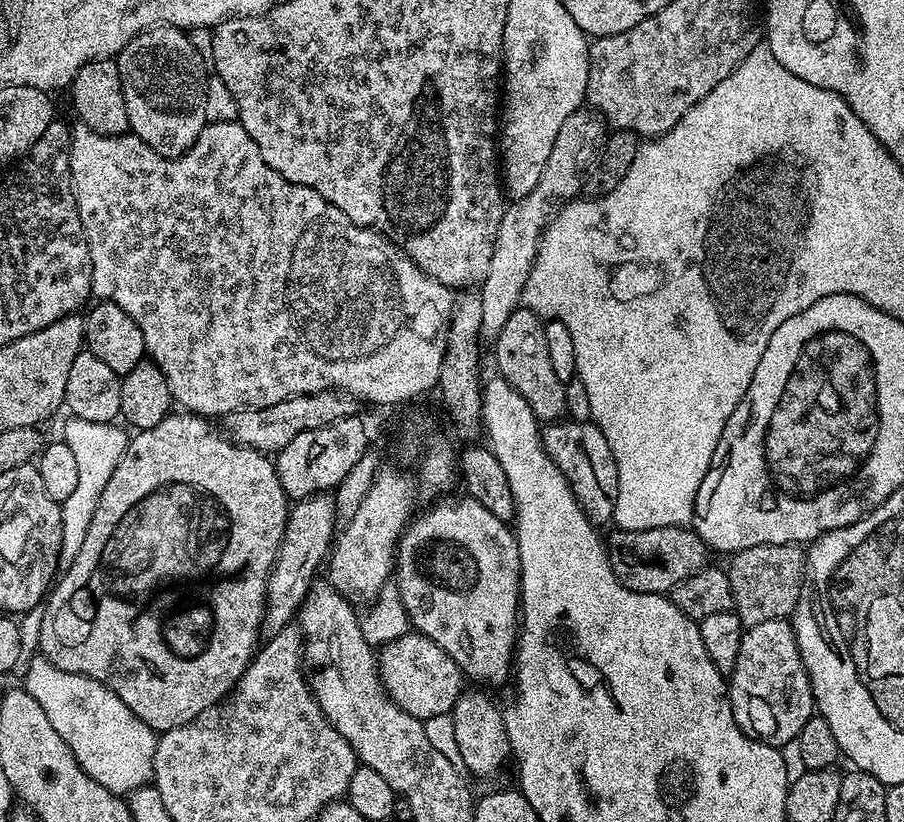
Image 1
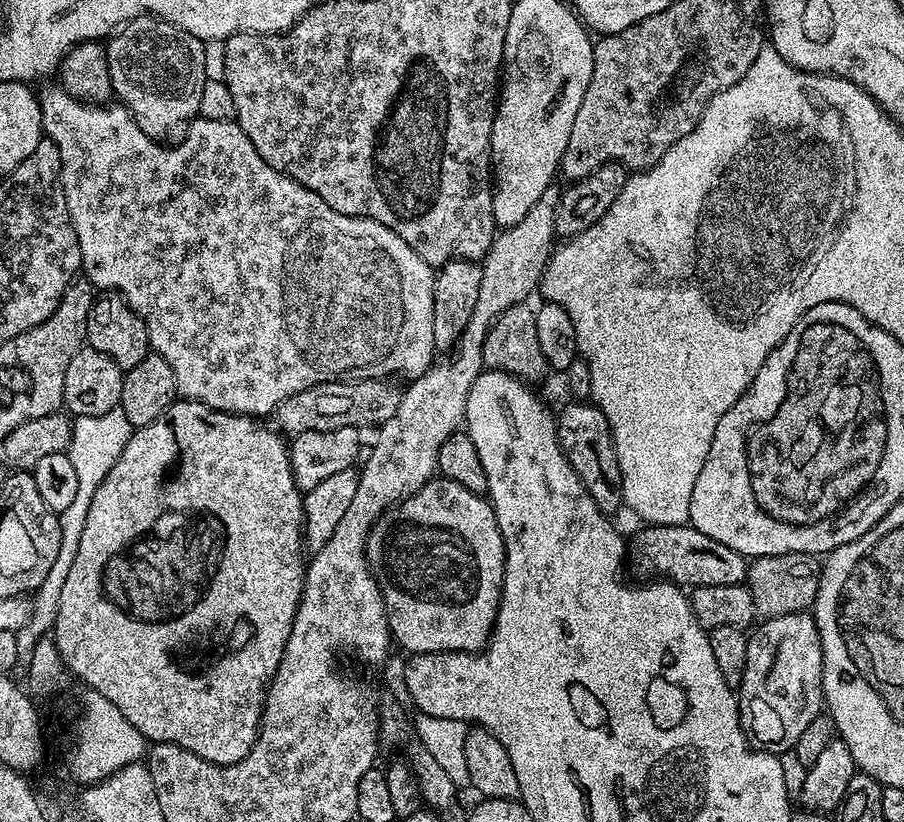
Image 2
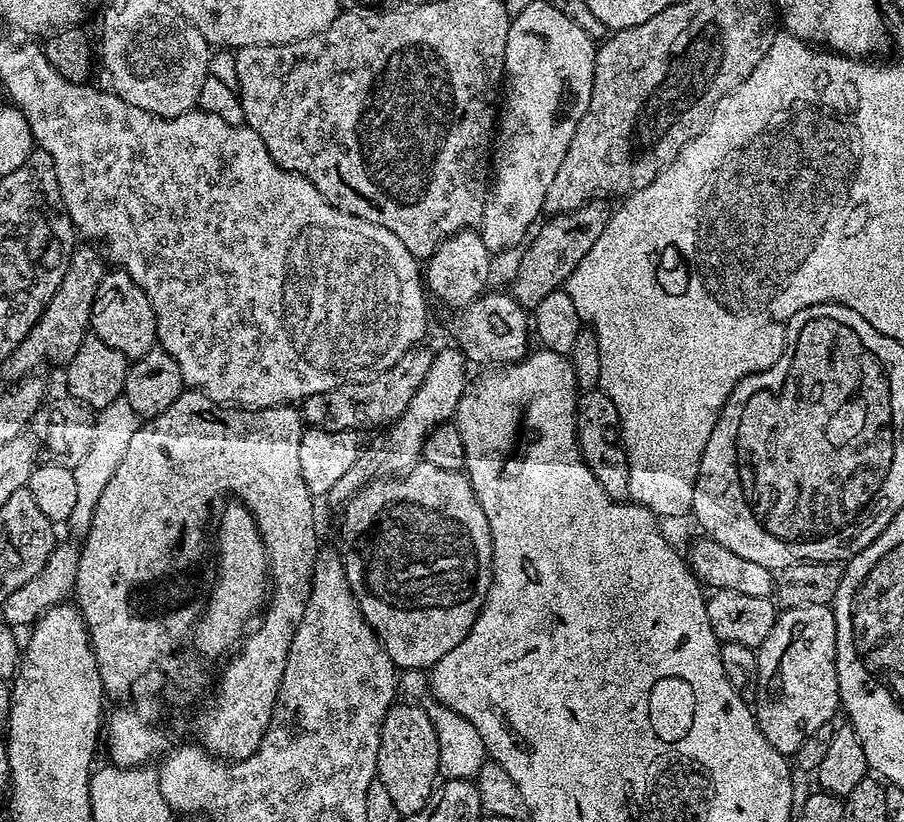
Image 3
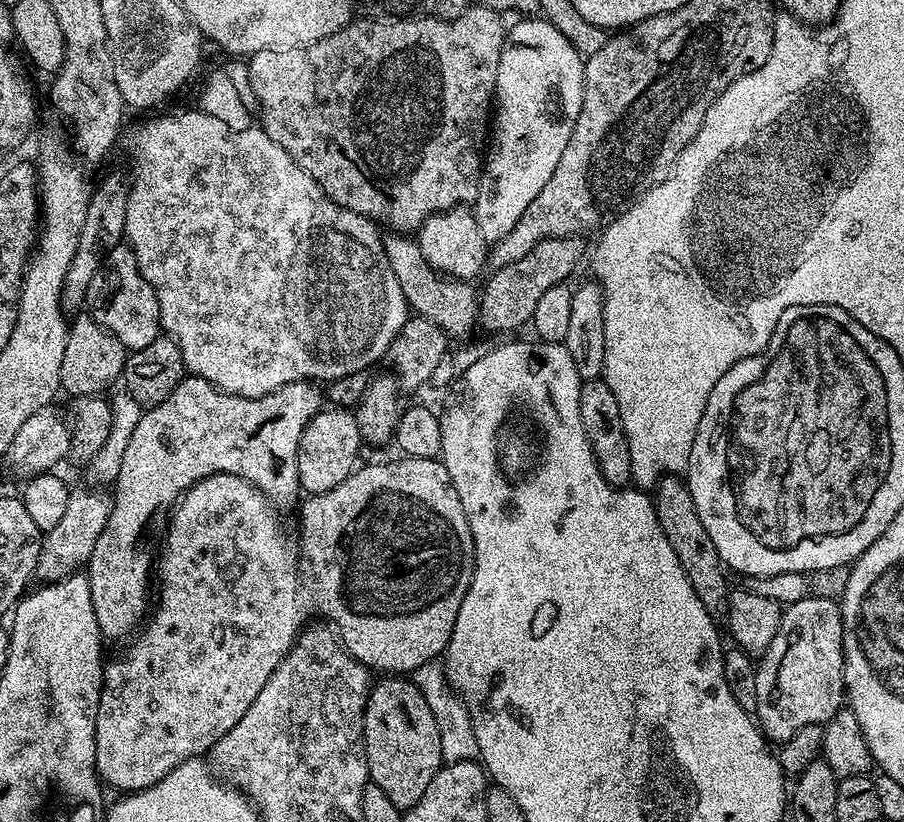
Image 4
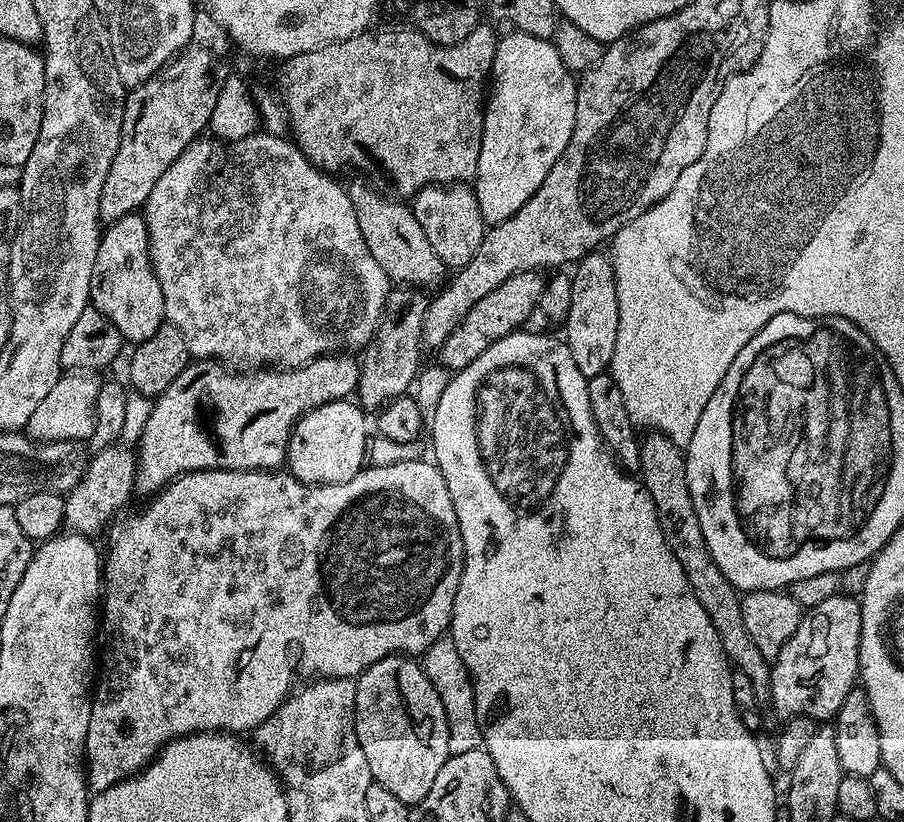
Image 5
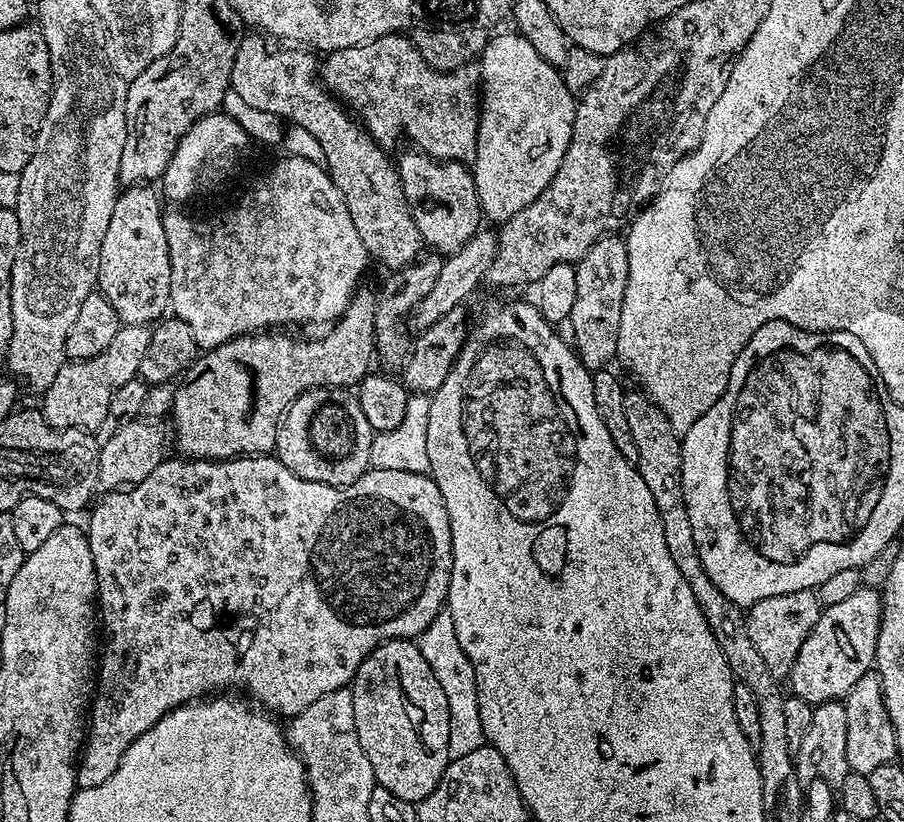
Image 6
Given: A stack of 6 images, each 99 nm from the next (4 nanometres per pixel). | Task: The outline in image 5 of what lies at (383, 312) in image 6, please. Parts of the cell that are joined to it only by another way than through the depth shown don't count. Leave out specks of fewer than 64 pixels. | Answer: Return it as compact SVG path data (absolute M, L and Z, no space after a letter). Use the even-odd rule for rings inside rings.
M396 286L389 291L375 336L360 358L356 398L367 413L380 411L394 398L407 395L419 376L422 318L428 309L428 301L429 297L419 288Z

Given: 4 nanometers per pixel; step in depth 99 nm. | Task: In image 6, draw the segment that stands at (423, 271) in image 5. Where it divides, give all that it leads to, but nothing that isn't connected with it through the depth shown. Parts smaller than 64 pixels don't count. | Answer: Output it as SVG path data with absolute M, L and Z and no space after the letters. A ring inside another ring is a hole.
M245 35L238 46L238 54L234 58L232 70L231 91L239 94L250 106L279 116L289 125L297 124L298 127L305 128L316 139L316 144L324 155L323 167L327 168L328 176L334 182L334 186L338 186L346 202L346 210L350 210L354 230L358 230L358 238L362 238L362 246L366 246L369 257L373 261L381 260L388 270L414 263L421 255L422 241L418 226L410 214L410 206L406 202L400 173L393 157L391 160L388 157L391 155L374 142L374 138L365 130L364 125L324 87L318 79L318 60L316 64L315 58L312 57L315 55L311 51L300 46L268 48L269 41L263 35L252 35L256 36Z

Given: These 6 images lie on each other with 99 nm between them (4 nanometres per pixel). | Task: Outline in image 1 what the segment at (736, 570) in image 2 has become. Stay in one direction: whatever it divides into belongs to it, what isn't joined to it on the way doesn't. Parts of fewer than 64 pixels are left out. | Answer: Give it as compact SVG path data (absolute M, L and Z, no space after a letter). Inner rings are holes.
M658 526L654 530L626 530L621 528L619 530L612 530L612 533L607 533L606 543L608 545L608 557L610 558L610 566L614 570L614 578L618 578L618 582L622 586L626 586L630 590L635 592L645 592L646 594L668 594L674 586L678 586L678 582L682 582L690 574L700 572L703 568L709 567L710 549L703 540L700 539L700 535L692 531L691 527L685 526L682 528L675 528L674 526Z

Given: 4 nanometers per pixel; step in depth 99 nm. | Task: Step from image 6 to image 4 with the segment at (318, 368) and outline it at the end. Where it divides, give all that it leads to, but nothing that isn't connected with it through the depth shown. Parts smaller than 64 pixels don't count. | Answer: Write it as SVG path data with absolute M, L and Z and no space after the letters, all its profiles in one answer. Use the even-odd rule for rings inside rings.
M188 374L173 390L170 398L166 398L166 402L147 409L141 415L126 446L126 454L122 454L122 466L114 481L116 492L111 493L110 518L102 534L98 534L98 542L94 542L94 550L86 565L90 602L94 602L94 614L98 618L100 635L105 641L131 637L145 623L150 612L148 579L151 576L153 579L154 576L158 541L165 531L166 521L176 501L199 480L225 472L253 484L273 505L295 505L301 499L298 446L302 430L306 430L309 422L326 404L325 393L316 388L319 387L311 380L299 380L265 396L242 398L215 388L213 384L206 382L206 378Z

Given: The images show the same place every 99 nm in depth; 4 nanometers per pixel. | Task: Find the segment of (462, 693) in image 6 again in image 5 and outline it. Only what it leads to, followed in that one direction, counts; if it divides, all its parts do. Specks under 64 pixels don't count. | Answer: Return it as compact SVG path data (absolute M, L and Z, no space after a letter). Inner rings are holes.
M451 635L439 636L422 654L422 663L426 678L430 678L434 690L438 690L438 698L442 698L442 710L446 710L448 755L466 754L466 750L481 747L484 735L478 722L480 713L474 706L472 675L468 673L466 662L462 662L462 654L458 654L458 646L454 646Z

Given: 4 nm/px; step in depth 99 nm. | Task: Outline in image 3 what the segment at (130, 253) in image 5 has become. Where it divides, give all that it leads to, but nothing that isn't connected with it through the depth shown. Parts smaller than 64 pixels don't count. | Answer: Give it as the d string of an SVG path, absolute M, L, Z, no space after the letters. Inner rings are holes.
M113 267L105 271L102 282L98 282L90 314L90 332L106 342L106 346L114 346L114 350L128 357L129 361L142 358L142 354L157 347L154 306L150 306L150 298L146 298L138 282L134 282L134 278L130 278L123 268Z

